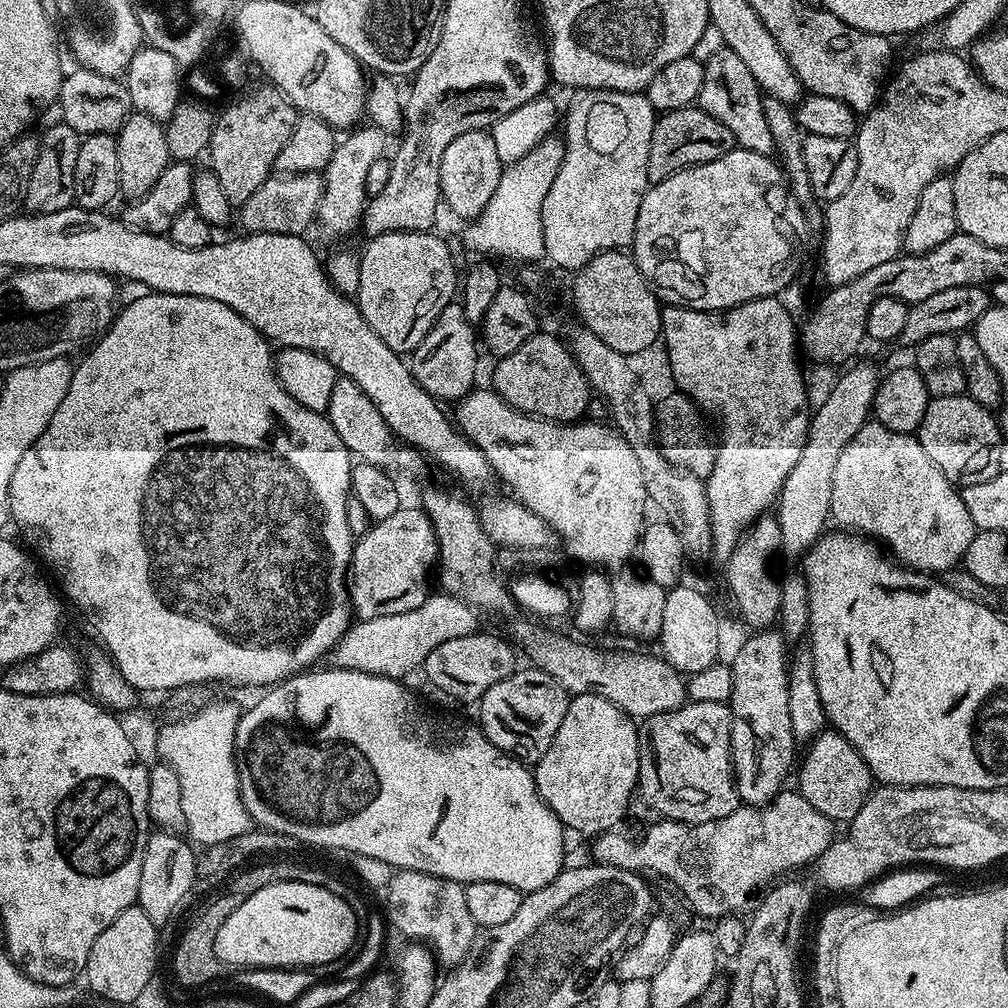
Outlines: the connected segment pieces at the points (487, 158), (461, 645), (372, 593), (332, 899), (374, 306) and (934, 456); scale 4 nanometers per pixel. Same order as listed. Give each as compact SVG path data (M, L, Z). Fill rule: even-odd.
M477 130L454 138L454 142L446 146L446 154L442 154L440 171L440 195L446 208L461 216L464 222L475 219L493 197L501 171L502 163L491 131Z
M478 630L466 638L450 638L442 642L442 646L430 650L422 666L422 672L428 675L429 682L438 691L445 692L456 700L479 702L486 694L486 690L490 690L490 686L502 682L502 678L517 671L517 649L503 635L501 636L490 636L484 630Z
M401 506L390 518L375 521L372 529L364 537L355 541L352 549L352 562L348 566L348 603L359 619L382 618L386 614L406 614L406 610L414 610L414 606L422 606L422 602L430 594L428 588L428 571L433 571L438 560L436 535L430 518L423 507L408 508Z
M280 880L241 899L238 910L218 930L216 957L225 965L240 964L241 969L335 965L357 943L356 927L355 911L330 890Z
M382 232L371 237L360 257L360 281L355 294L355 301L360 305L362 318L390 346L390 350L401 354L410 354L426 338L426 334L434 326L438 314L442 314L444 307L453 303L458 292L458 272L452 261L452 252L439 240L426 232Z
M968 395L929 399L926 414L918 429L922 450L930 454L930 462L946 474L951 484L963 486L977 484L994 478L1002 471L1000 464L1000 439L1002 433L997 417Z

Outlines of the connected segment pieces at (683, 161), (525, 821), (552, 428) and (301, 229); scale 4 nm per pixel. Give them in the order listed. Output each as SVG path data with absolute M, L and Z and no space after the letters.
M698 106L679 108L657 115L654 134L650 138L648 183L657 184L684 168L714 162L714 158L722 158L722 154L731 152L735 147L737 143L731 130Z
M324 666L319 670L309 670L288 680L281 680L279 684L269 687L261 700L254 701L249 708L245 707L236 727L236 769L249 821L257 829L277 837L289 836L312 848L333 848L336 852L352 852L353 857L378 858L378 862L386 862L394 870L418 870L434 874L438 878L459 880L463 885L506 882L506 886L514 886L521 894L527 894L554 882L564 867L566 829L538 794L535 775L516 757L507 755L501 748L494 746L494 742L484 737L479 727L444 733L443 722L427 716L420 709L419 702L412 697L411 690L403 688L404 686L401 681L391 680L389 676Z
M473 387L455 405L454 423L471 444L486 454L486 462L490 462L499 483L501 480L515 499L549 524L568 547L569 554L588 564L584 566L613 570L624 566L619 564L626 563L631 556L633 559L646 523L644 507L649 507L650 501L646 482L642 482L642 466L638 466L630 442L611 423L542 420L511 408L491 387L480 387Z
M297 172L295 174L273 174L268 177L268 181L262 186L258 186L258 190L254 190L254 194L250 194L250 198L242 206L244 212L245 229L248 232L265 232L266 234L290 234L291 236L299 236L307 233L307 228L313 226L317 219L319 210L319 202L323 196L324 178L323 175L315 172Z

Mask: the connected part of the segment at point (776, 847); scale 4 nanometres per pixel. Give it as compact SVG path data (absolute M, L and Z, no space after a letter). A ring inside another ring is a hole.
M799 790L788 791L779 792L769 804L737 806L730 814L726 814L726 818L705 824L680 824L676 820L660 818L657 819L657 824L650 825L641 834L640 840L636 836L627 836L624 830L602 832L591 841L591 859L597 864L609 864L622 870L647 874L649 877L661 876L662 879L669 880L684 895L685 902L698 915L709 916L709 921L715 922L722 916L743 913L743 908L747 909L753 903L757 893L767 889L777 878L791 873L788 872L791 868L800 868L808 863L811 865L819 860L820 855L833 842L834 822L826 818L826 814L818 814L818 810L814 810L814 806L806 802Z

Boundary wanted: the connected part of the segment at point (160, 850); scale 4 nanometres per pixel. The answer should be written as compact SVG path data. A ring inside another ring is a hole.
M156 830L148 837L136 899L138 907L146 910L146 918L150 918L150 922L154 922L157 926L164 926L164 923L175 914L176 907L187 898L192 883L197 883L197 853L192 852L191 847L193 848L193 845L183 835L175 832Z

